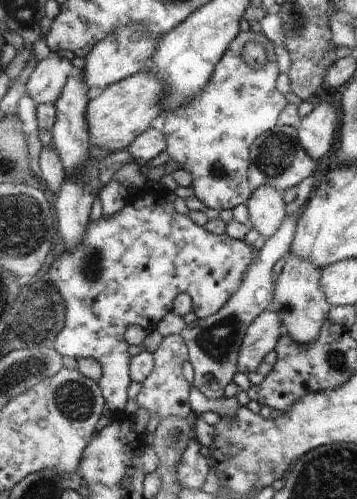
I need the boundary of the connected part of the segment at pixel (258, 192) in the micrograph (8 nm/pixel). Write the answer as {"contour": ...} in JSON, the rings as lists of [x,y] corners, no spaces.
{"contour":[[[274,186],[255,188],[254,192],[243,204],[247,208],[249,225],[264,239],[270,238],[284,220],[284,200],[282,200],[281,193]]]}

